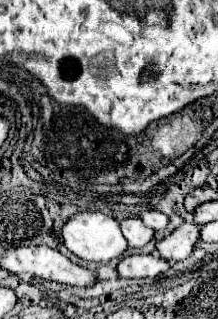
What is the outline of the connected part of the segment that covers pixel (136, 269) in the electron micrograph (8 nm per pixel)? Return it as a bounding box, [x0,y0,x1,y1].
[118,254,170,278]

